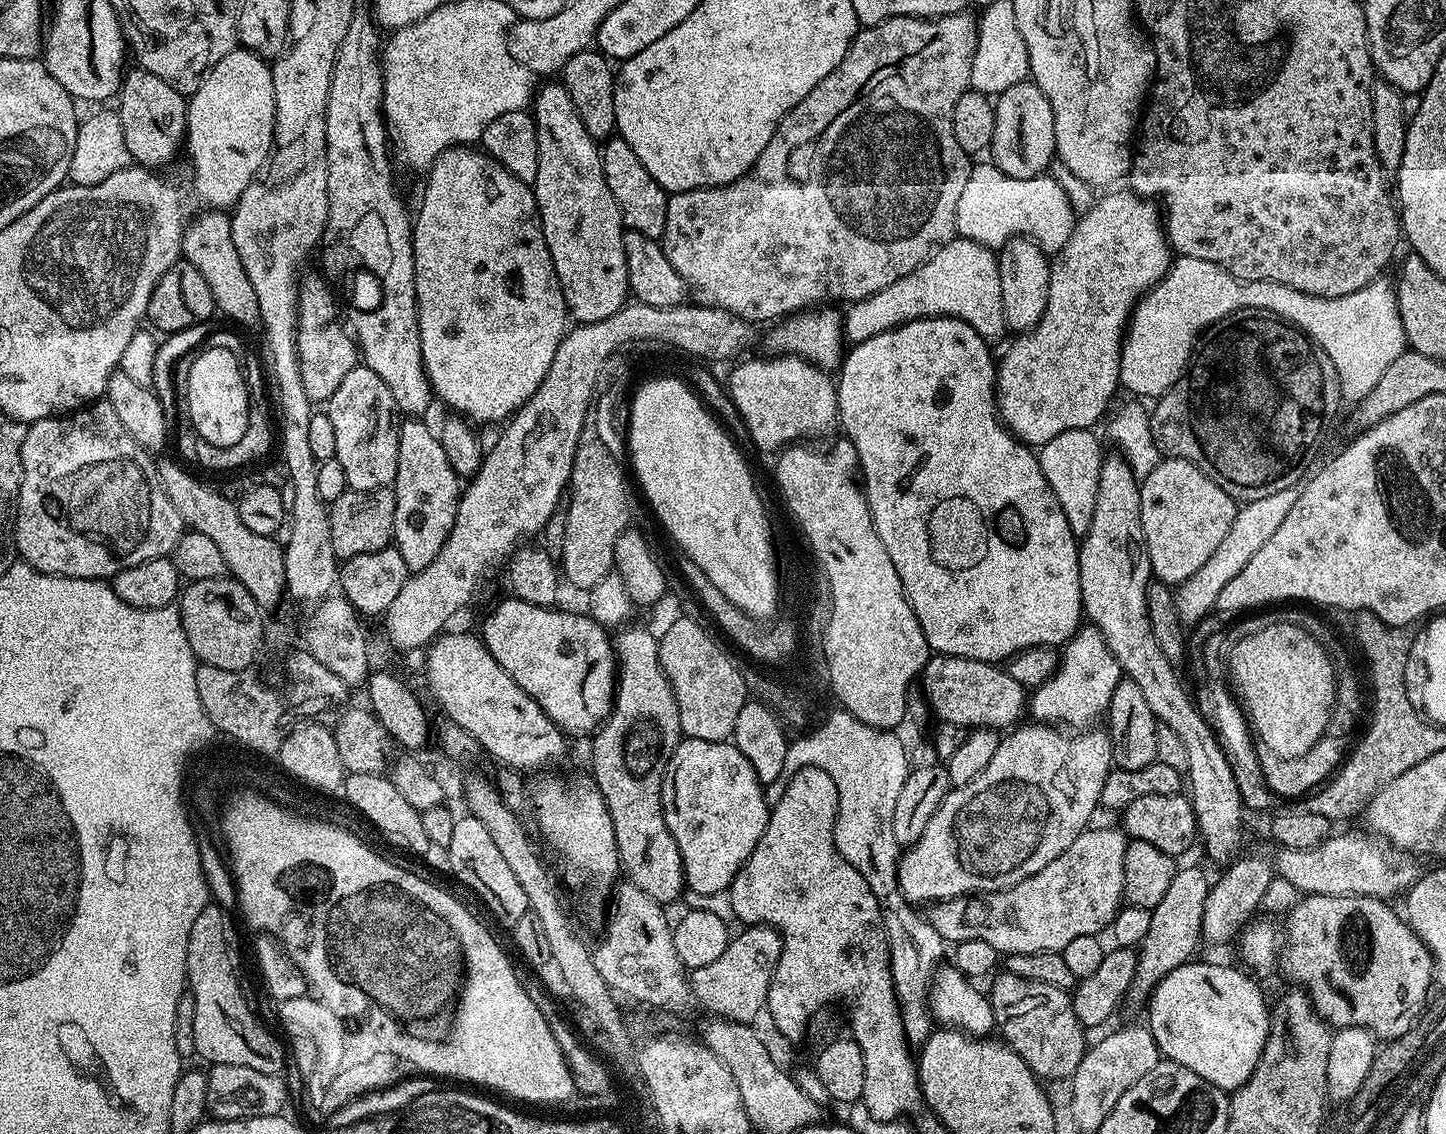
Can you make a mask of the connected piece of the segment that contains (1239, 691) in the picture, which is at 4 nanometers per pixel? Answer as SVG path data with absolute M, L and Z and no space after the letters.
M1276 623L1268 624L1265 629L1258 630L1257 633L1249 634L1241 640L1235 641L1230 648L1230 662L1226 666L1226 672L1230 677L1231 687L1234 689L1236 700L1239 701L1240 707L1247 715L1247 721L1254 733L1256 740L1267 742L1270 750L1275 750L1277 754L1282 754L1284 758L1296 758L1305 754L1306 750L1310 750L1319 739L1326 735L1328 730L1328 720L1332 716L1332 704L1336 701L1336 669L1337 665L1332 664L1332 660L1328 657L1327 647L1323 643L1315 640L1314 637L1308 636L1306 630L1299 629L1298 626Z

